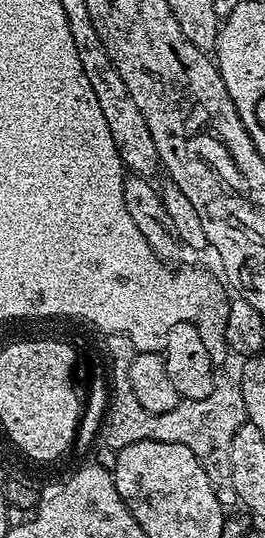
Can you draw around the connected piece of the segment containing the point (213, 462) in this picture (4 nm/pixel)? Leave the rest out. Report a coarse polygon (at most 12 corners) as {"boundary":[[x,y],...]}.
{"boundary":[[232,380],[202,400],[116,430],[103,411],[99,441],[182,444],[221,504],[236,498],[230,447],[248,421]]}

